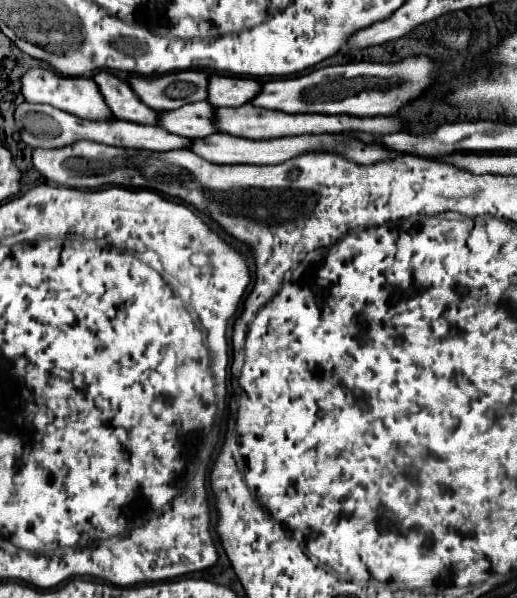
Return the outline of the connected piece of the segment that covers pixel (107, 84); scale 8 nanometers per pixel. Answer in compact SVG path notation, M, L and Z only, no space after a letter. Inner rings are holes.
M101 70L93 76L93 80L99 84L101 92L105 94L105 100L109 102L111 112L119 120L127 122L137 122L137 124L147 124L147 126L157 126L157 112L153 108L141 104L137 100L135 92L129 88L127 80L119 78L113 72Z

